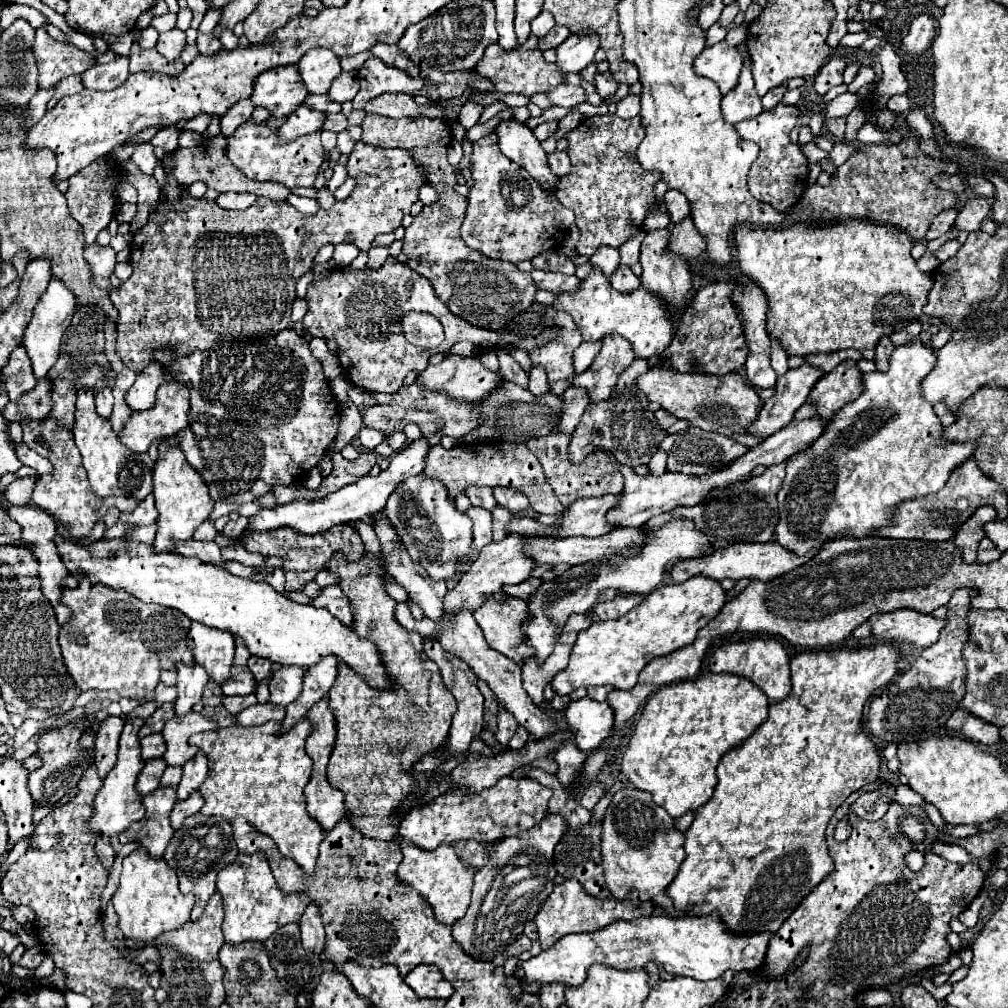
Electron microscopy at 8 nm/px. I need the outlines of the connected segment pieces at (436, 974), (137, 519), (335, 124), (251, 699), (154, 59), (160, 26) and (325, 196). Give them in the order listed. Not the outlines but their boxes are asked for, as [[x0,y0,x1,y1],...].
[[407,965,453,999],[105,495,159,539],[323,113,347,133],[223,693,257,713],[129,43,185,75],[151,13,177,33],[317,185,335,209]]

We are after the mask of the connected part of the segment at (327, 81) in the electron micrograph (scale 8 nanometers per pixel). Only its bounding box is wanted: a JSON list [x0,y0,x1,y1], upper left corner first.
[299,49,341,93]

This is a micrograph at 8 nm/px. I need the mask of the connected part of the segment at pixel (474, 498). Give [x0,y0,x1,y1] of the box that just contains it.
[465,487,497,511]

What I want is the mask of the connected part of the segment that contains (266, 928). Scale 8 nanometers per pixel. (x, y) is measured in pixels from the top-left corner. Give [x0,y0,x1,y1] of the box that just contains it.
[217,853,311,943]

